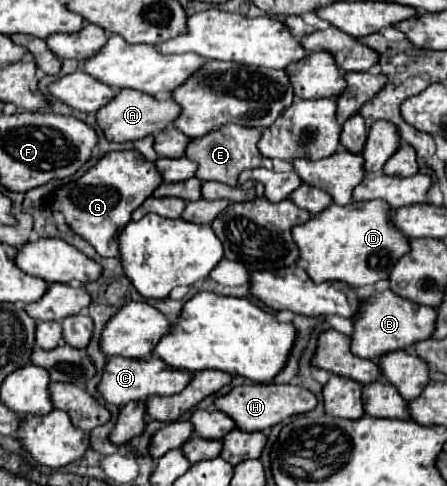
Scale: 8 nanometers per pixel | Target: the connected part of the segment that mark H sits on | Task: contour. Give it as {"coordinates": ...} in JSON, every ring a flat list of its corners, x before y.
{"coordinates":[[247,384,247,386,235,386,229,394,217,398,213,404,217,410,233,418,239,430,255,432,255,430,271,428,293,414,313,410,317,404,317,398,307,388,297,384]]}

